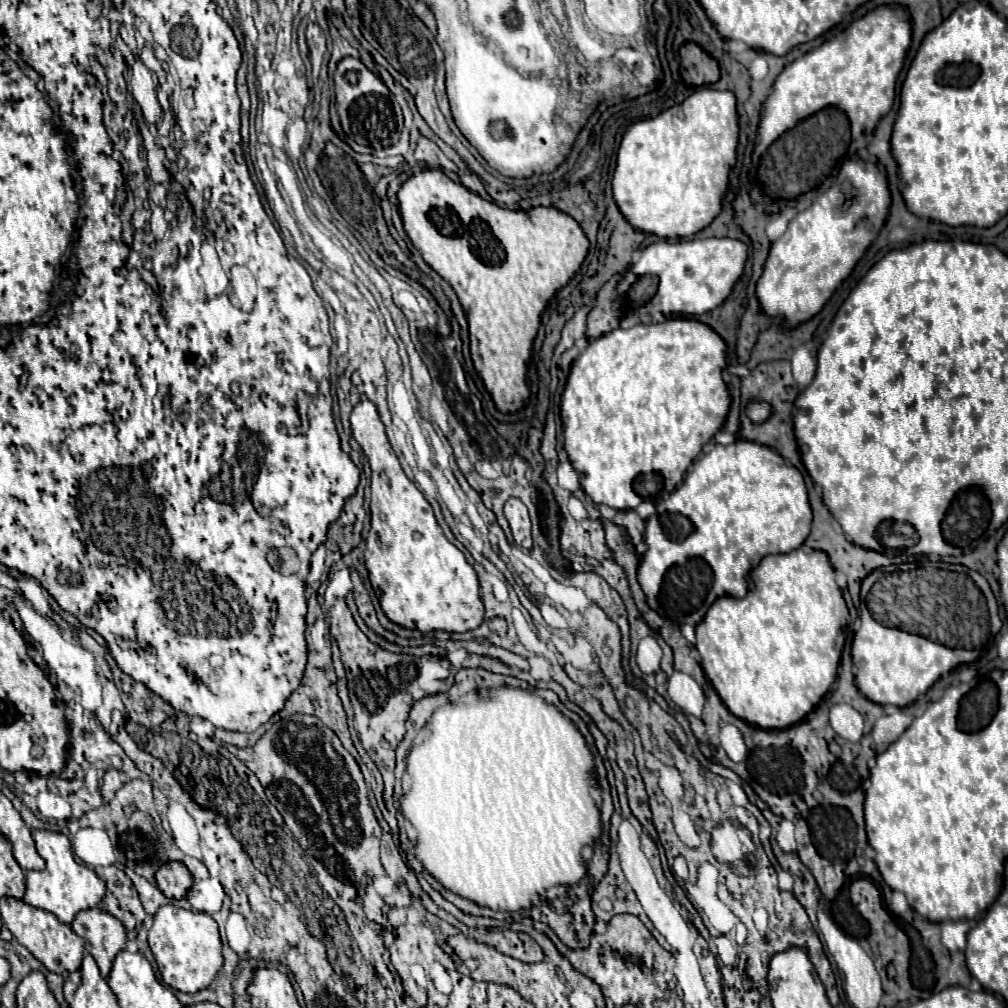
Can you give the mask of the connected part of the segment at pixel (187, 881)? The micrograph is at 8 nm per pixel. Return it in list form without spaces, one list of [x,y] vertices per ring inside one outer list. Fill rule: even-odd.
[[[168,862],[164,864],[158,872],[156,872],[156,880],[158,880],[158,888],[174,900],[180,900],[186,896],[186,892],[192,886],[192,874],[188,872],[188,868],[182,862]]]

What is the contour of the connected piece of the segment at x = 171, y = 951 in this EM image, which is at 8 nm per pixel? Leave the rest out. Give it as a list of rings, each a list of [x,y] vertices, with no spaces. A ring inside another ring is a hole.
[[[164,906],[156,912],[154,924],[148,930],[148,944],[158,962],[162,980],[166,986],[180,992],[198,992],[208,988],[222,968],[222,940],[218,924],[212,916],[196,910],[184,910],[178,906]]]

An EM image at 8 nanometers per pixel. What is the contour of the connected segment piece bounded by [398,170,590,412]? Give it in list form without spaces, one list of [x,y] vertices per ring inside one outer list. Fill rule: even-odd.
[[[422,170],[408,178],[398,192],[398,206],[412,244],[420,250],[426,264],[452,284],[464,306],[470,324],[470,354],[496,408],[500,412],[522,410],[530,400],[526,368],[540,328],[540,316],[552,296],[580,270],[590,248],[580,224],[556,208],[538,206],[530,212],[500,208],[452,182],[442,170]]]

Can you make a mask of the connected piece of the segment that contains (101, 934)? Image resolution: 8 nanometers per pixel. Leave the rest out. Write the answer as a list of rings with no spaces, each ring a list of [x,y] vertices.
[[[88,908],[78,912],[70,926],[84,938],[84,946],[94,956],[100,974],[108,978],[114,956],[126,948],[126,932],[120,920],[100,908]]]

